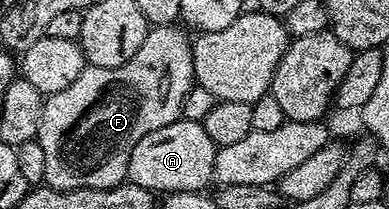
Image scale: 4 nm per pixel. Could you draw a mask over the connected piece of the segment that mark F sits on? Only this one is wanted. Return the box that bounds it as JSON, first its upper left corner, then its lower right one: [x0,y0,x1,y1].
[38,24,196,190]

